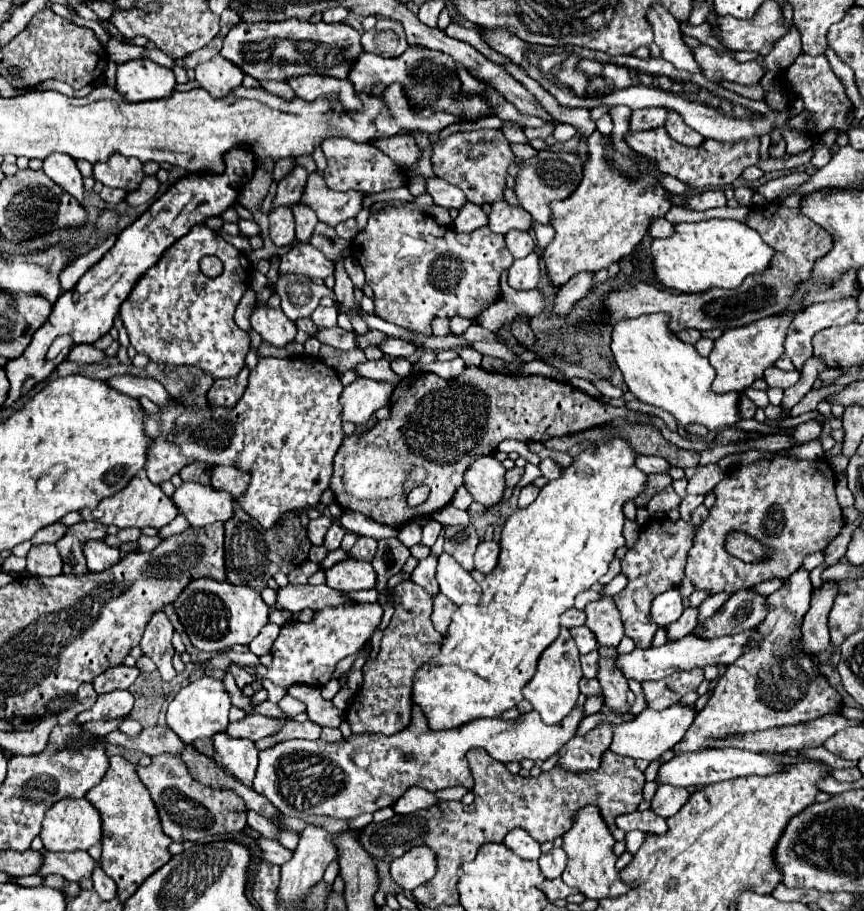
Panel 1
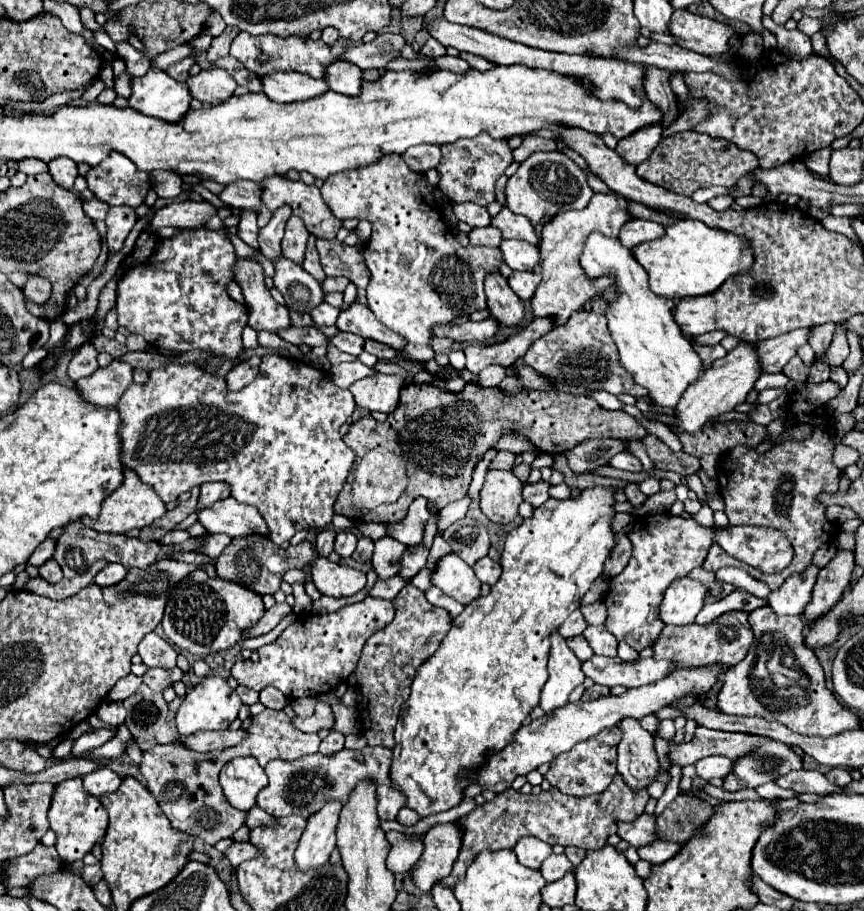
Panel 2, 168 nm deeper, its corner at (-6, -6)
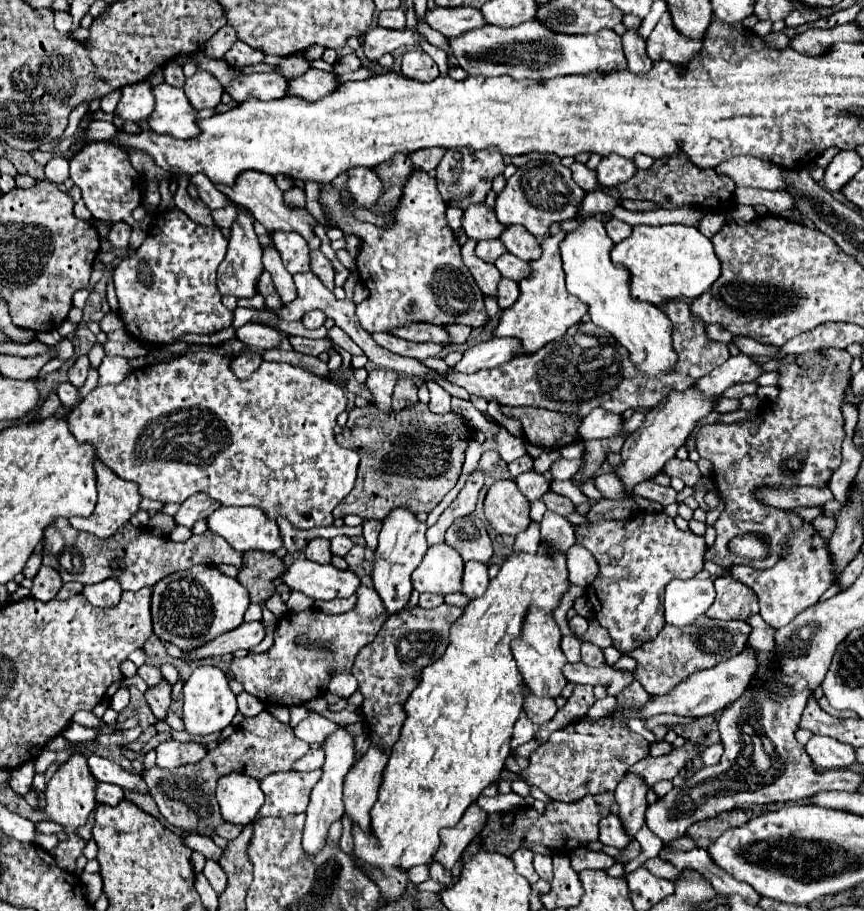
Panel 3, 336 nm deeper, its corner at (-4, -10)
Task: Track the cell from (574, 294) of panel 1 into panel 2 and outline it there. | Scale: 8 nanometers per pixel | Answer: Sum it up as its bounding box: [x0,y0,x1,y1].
[463,317,553,373]

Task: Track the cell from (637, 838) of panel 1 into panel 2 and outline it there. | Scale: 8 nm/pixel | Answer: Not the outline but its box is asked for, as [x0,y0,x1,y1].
[637,841,679,863]

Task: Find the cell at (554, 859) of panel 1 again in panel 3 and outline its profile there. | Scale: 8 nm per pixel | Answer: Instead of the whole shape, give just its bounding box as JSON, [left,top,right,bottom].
[533,855,553,883]

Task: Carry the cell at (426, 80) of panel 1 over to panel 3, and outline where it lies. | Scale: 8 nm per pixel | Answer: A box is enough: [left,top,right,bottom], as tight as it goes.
[289,69,339,101]

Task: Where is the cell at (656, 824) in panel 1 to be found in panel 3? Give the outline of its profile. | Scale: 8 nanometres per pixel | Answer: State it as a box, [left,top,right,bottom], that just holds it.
[599,815,633,849]

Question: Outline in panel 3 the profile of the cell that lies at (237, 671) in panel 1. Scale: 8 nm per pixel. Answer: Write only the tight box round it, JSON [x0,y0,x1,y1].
[237,693,265,717]

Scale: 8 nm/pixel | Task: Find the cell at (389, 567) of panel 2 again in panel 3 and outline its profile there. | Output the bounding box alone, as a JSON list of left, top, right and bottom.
[363,521,381,553]

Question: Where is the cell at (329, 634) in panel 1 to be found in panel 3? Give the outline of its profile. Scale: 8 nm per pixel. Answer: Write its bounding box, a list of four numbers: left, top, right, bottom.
[231,587,387,705]

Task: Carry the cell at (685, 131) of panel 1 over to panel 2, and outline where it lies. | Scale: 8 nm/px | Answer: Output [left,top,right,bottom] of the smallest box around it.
[643,65,675,109]

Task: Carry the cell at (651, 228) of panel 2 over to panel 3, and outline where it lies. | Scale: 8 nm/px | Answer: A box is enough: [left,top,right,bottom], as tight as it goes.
[605,219,633,243]

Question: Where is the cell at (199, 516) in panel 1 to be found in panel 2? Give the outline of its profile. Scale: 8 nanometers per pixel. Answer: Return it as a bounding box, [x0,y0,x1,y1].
[199,497,269,539]

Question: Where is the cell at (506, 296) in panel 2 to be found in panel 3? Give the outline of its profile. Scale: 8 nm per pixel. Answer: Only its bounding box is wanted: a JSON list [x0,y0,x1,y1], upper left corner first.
[463,239,501,297]

